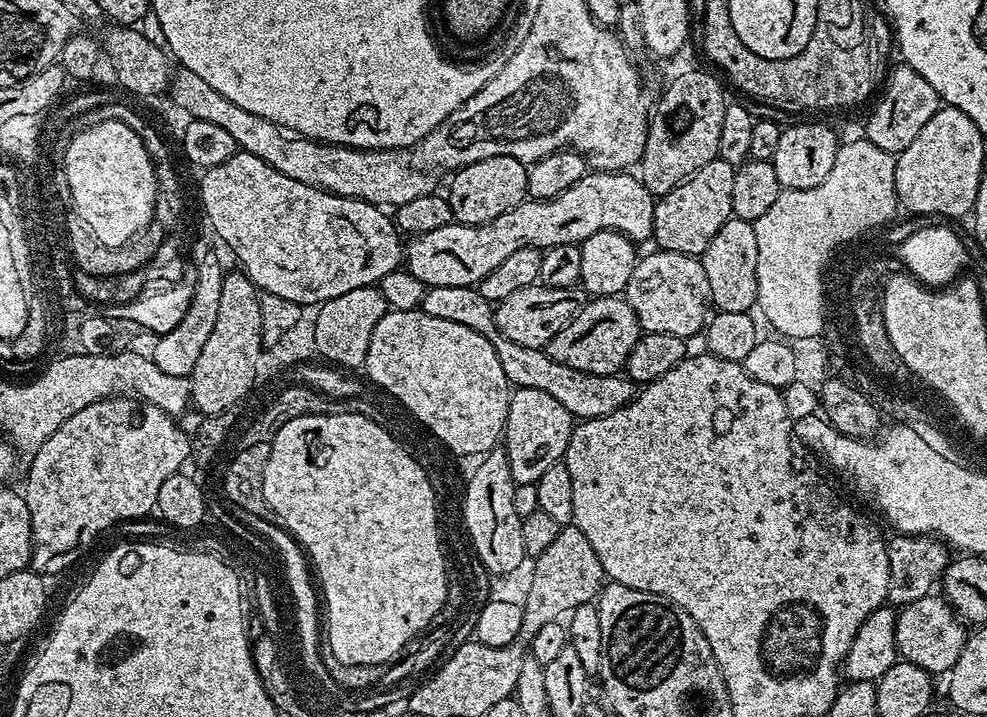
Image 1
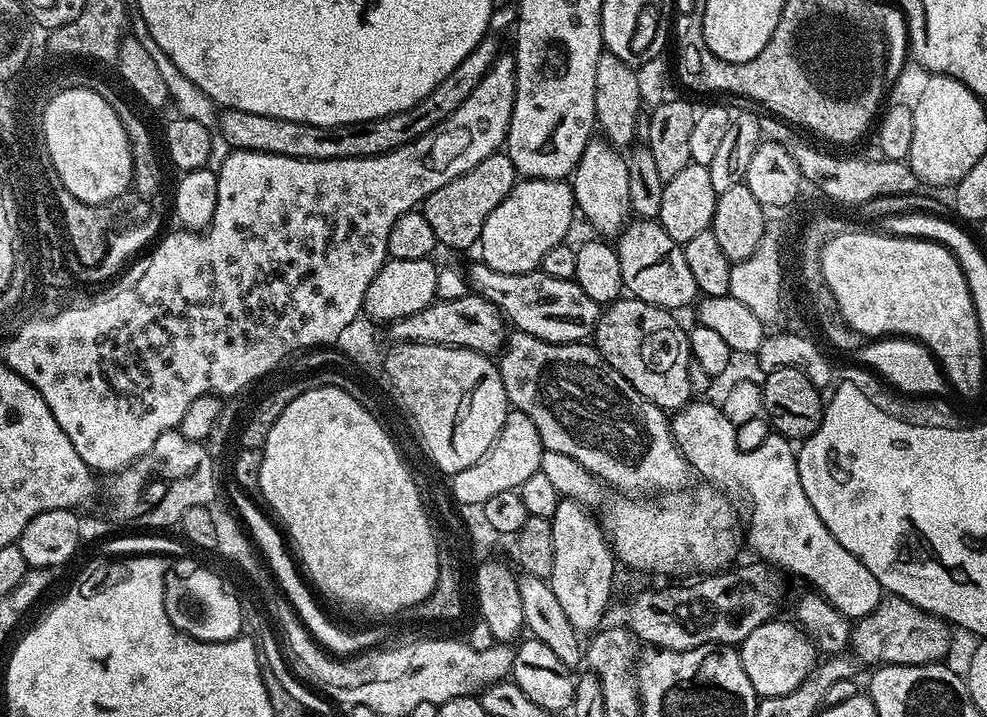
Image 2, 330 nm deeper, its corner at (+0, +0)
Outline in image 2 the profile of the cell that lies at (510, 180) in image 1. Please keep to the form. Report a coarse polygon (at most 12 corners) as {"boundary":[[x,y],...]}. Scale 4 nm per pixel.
{"boundary":[[503,151],[446,182],[422,211],[437,241],[468,248],[518,173]]}

